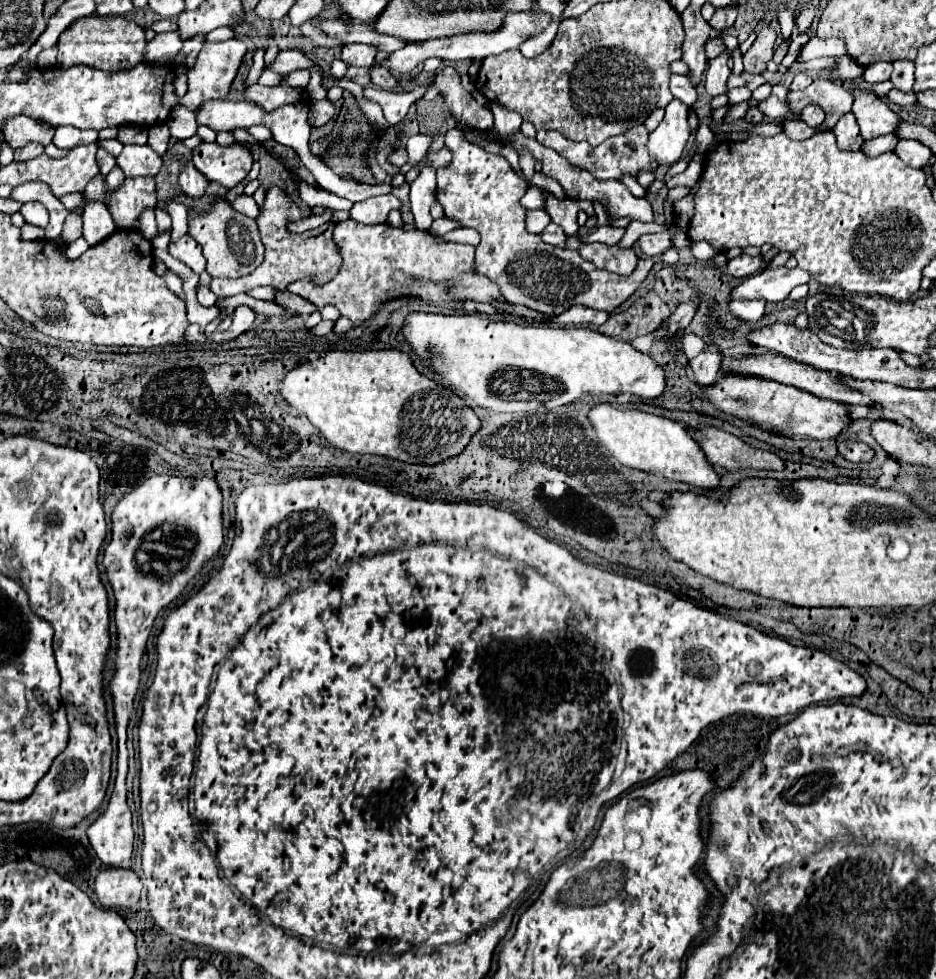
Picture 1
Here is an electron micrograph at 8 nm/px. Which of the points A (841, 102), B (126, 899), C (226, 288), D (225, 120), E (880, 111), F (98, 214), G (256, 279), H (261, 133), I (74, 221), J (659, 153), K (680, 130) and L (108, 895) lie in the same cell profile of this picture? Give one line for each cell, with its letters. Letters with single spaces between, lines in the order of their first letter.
A
B L
C G
D
E
F
H
I
J K

